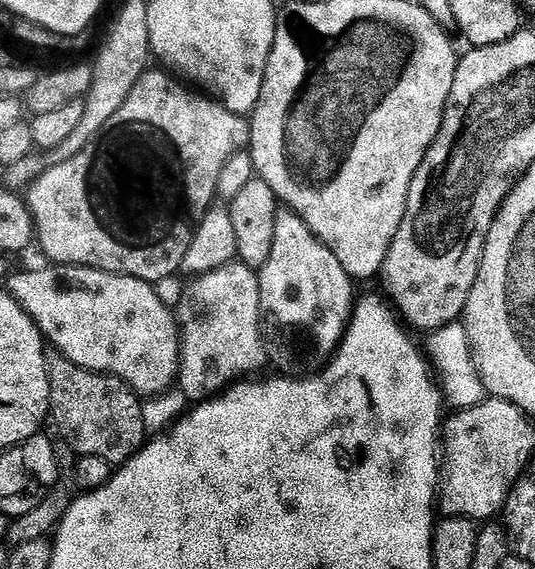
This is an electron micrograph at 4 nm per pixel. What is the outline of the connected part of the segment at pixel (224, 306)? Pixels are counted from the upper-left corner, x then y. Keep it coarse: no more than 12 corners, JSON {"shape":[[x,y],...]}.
{"shape":[[201,274],[176,305],[176,385],[194,403],[264,345],[258,275]]}

